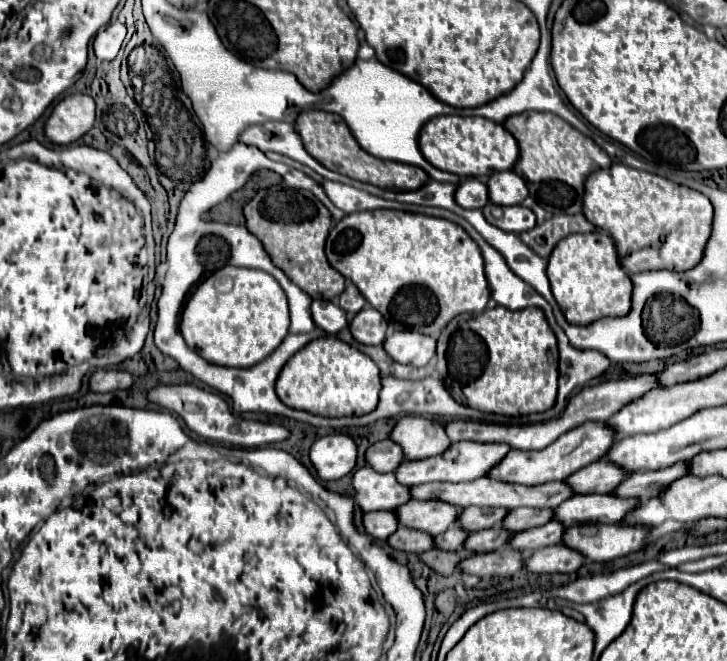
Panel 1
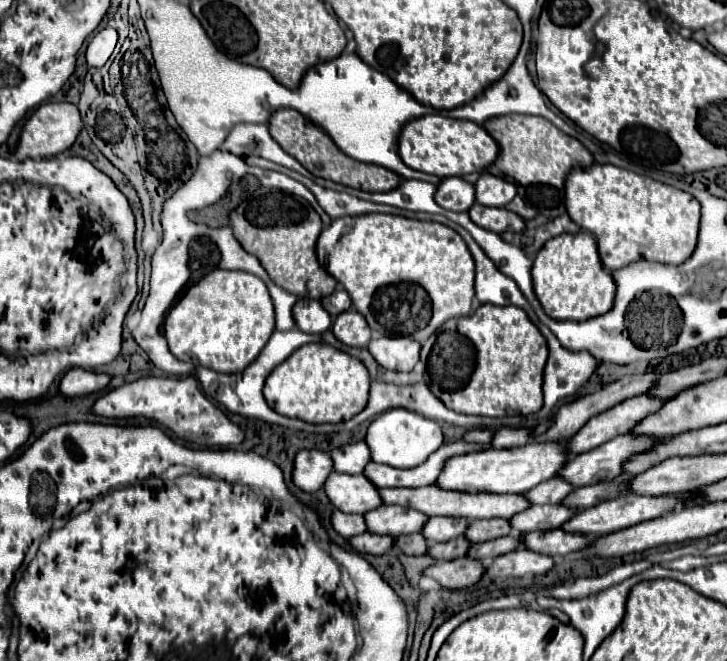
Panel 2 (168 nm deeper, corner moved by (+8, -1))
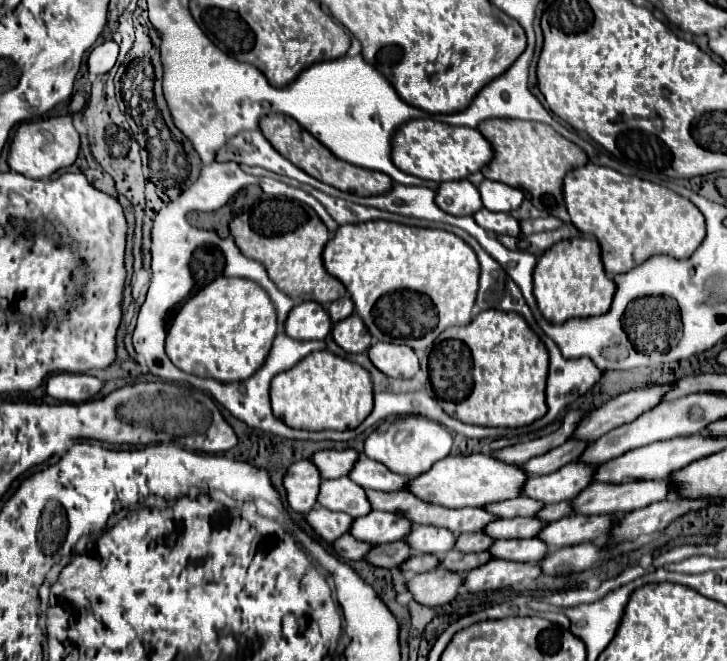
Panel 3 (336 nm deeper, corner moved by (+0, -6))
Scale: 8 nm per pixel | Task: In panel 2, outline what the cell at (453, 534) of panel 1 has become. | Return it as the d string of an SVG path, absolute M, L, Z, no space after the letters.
M420 533L396 537L394 539L394 549L400 549L406 555L424 555L426 553L426 539Z

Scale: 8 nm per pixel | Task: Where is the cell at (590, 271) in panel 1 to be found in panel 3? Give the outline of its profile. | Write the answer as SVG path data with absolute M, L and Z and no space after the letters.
M590 238L562 240L548 248L534 268L534 296L542 316L552 324L564 324L570 318L602 316L610 310L616 284L606 276L600 246Z

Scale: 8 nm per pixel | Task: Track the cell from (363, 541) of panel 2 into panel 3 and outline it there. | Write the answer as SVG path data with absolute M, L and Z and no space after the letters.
M344 534L344 538L338 538L338 540L334 542L334 548L336 548L336 552L338 552L342 558L362 560L362 558L366 558L366 554L370 554L370 550L372 550L374 546L368 544L368 542L356 540L356 538L352 538L350 534Z

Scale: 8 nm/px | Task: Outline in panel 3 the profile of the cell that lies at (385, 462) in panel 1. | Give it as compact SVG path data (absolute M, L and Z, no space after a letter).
M322 450L312 456L312 462L320 468L322 478L342 478L352 472L358 456L356 450Z

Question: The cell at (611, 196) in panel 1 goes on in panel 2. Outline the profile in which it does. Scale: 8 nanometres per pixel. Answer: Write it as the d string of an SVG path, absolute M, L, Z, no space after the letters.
M610 163L572 169L564 191L568 215L596 237L598 255L606 269L616 271L638 259L680 265L696 247L700 203L686 191Z

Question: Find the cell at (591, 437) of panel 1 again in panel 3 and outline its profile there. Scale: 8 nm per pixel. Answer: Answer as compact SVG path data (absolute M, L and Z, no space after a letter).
M470 454L470 456L448 456L444 462L436 462L428 474L420 474L408 486L412 494L424 498L426 502L436 502L448 508L464 508L464 506L486 506L494 502L502 502L508 498L520 496L528 474L516 466L506 464L490 454Z

